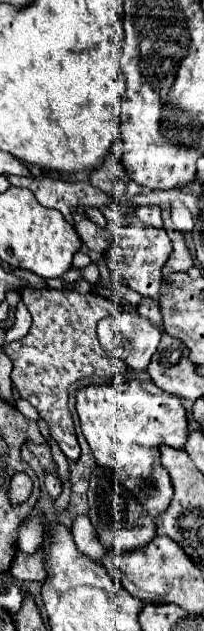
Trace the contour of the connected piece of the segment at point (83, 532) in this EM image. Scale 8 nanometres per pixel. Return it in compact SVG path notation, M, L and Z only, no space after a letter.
M79 515L79 517L75 519L71 533L73 533L73 539L75 539L77 549L79 549L83 555L87 555L87 557L93 559L93 561L101 561L101 557L105 557L107 551L105 551L103 545L99 543L95 529L93 529L91 521L89 521L85 515Z

